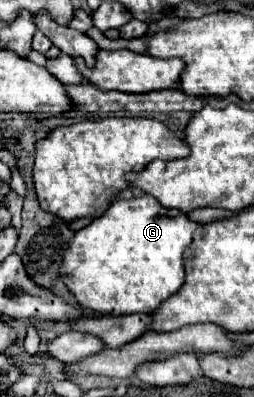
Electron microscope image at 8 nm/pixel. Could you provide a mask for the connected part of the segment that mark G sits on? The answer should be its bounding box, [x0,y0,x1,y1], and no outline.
[61,194,203,314]

